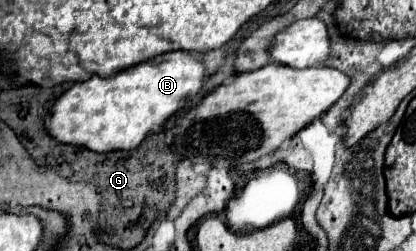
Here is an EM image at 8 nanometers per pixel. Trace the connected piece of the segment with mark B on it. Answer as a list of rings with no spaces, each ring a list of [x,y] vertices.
[[[188,51],[164,53],[112,77],[92,75],[88,81],[74,83],[56,99],[44,117],[44,125],[48,135],[58,143],[86,147],[94,153],[130,151],[138,147],[150,131],[162,127],[170,115],[182,109],[184,101],[202,89],[206,77],[198,55]]]

